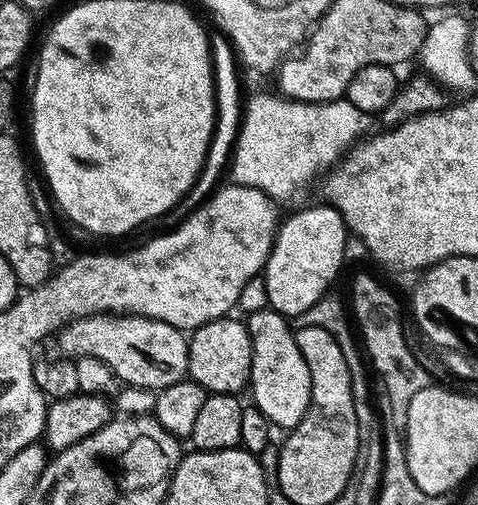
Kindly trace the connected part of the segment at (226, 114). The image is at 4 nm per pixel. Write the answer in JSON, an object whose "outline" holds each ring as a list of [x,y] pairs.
{"outline":[[[216,33],[211,36],[211,52],[212,64],[214,67],[214,83],[215,83],[215,129],[210,140],[210,149],[207,157],[203,162],[202,171],[198,174],[197,180],[194,182],[193,188],[189,190],[182,200],[164,215],[167,228],[174,228],[175,225],[181,224],[190,216],[194,210],[209,197],[210,193],[217,186],[217,179],[227,166],[233,144],[237,140],[238,126],[242,114],[242,98],[238,91],[238,77],[234,67],[236,65],[236,57],[229,41],[223,34]]]}

